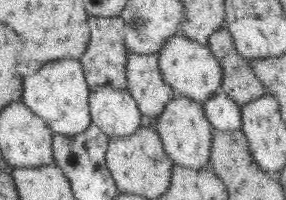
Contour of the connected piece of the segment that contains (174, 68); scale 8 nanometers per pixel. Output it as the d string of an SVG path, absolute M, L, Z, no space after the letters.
M181 33L167 38L165 45L157 54L157 64L161 75L163 75L163 80L173 88L176 95L187 97L198 103L213 96L213 92L219 91L221 82L223 82L221 63L212 54L210 48L185 37Z

